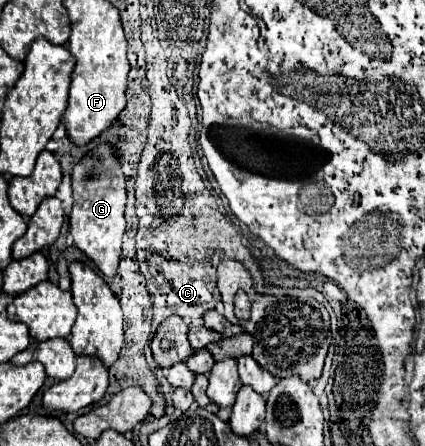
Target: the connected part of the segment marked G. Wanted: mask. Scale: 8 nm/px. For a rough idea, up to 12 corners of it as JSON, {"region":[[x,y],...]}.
{"region":[[111,145],[75,165],[71,237],[115,277],[125,175]]}

